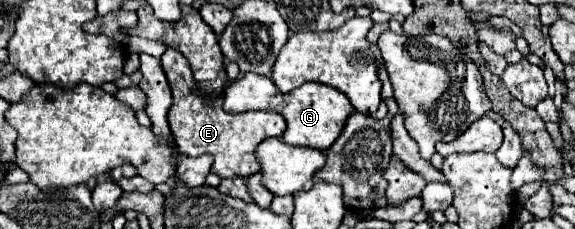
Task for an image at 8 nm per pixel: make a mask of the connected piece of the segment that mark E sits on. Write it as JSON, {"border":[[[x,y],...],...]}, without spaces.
{"border":[[[167,48],[161,56],[161,66],[169,80],[173,92],[173,106],[169,108],[169,128],[179,152],[187,156],[203,156],[211,154],[215,158],[211,172],[219,178],[237,178],[237,176],[251,176],[261,170],[257,162],[255,148],[271,136],[281,136],[285,132],[285,118],[275,112],[241,112],[241,114],[227,114],[221,108],[221,96],[213,102],[203,102],[201,94],[195,88],[191,68],[187,60],[175,50]]]}

